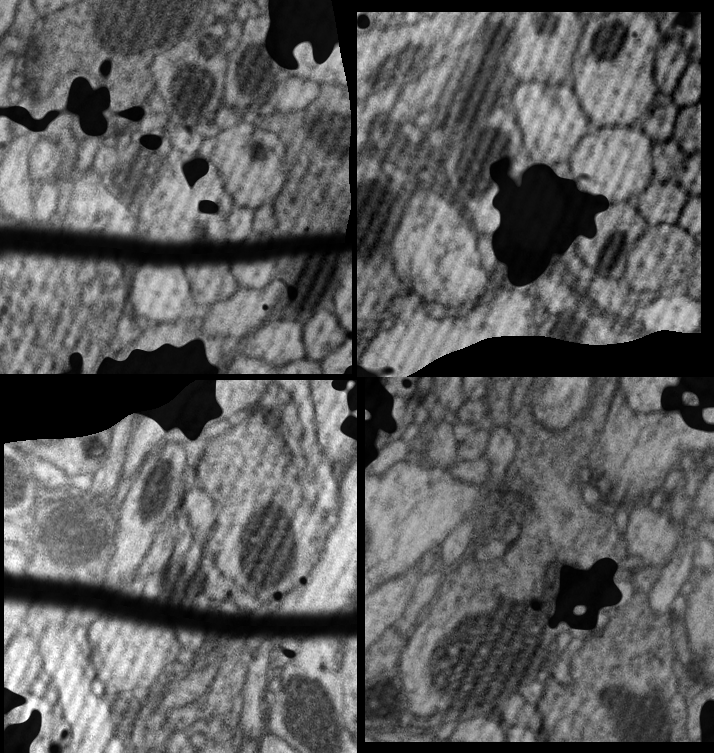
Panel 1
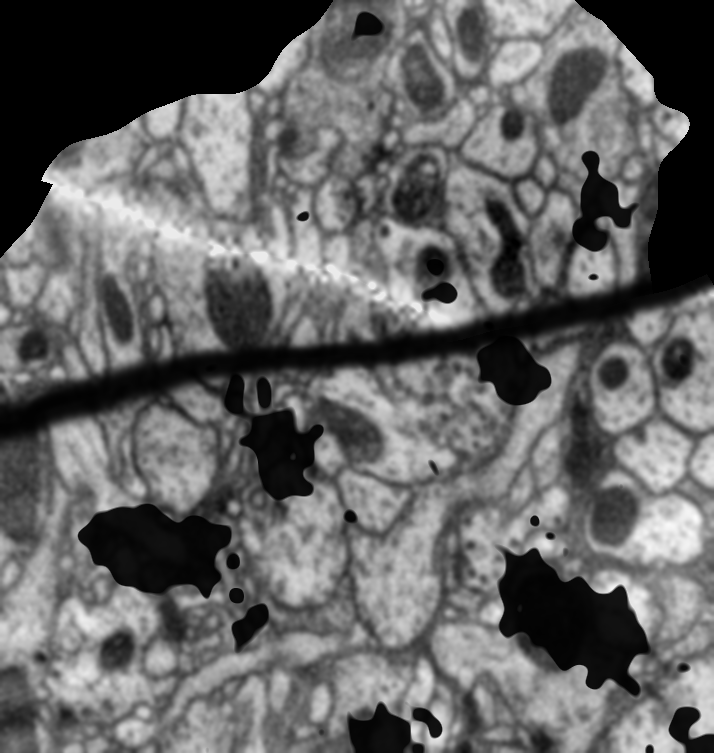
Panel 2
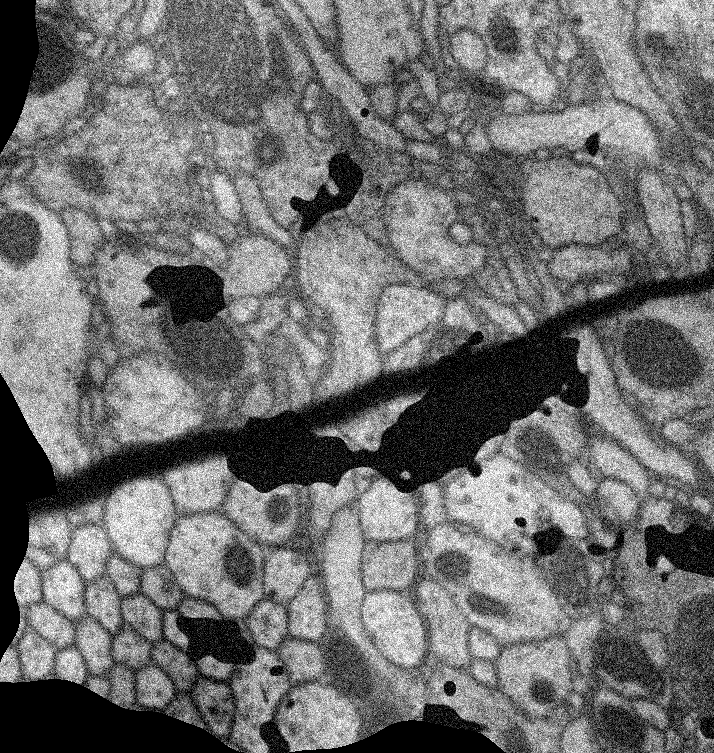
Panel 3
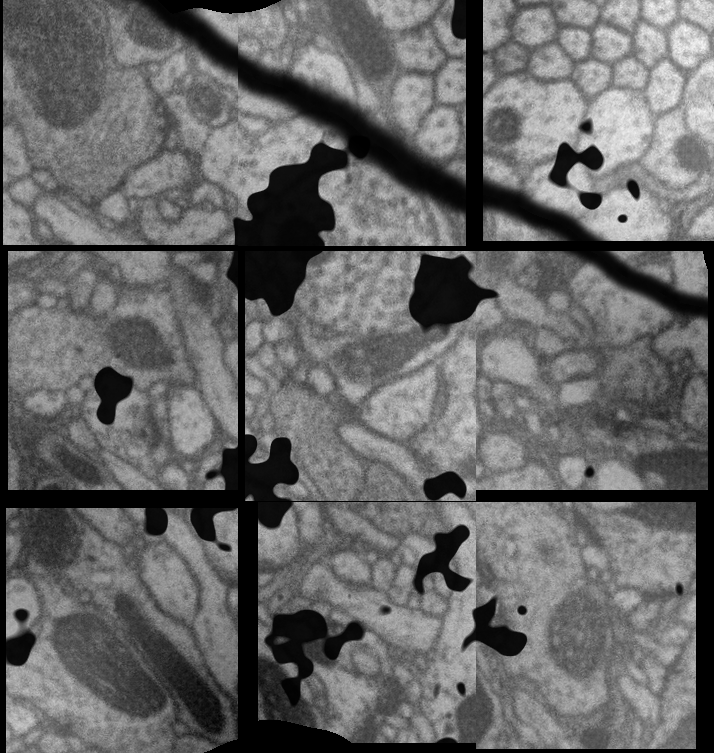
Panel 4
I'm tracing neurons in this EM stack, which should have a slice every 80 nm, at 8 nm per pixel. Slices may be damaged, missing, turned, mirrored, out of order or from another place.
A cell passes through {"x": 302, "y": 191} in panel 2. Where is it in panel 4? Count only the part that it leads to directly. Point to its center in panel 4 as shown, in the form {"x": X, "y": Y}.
{"x": 198, "y": 226}

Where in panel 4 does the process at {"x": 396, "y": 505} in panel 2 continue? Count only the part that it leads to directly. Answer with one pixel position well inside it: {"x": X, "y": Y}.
{"x": 398, "y": 409}

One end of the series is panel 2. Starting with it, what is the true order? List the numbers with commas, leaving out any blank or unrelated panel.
2, 3, 1, 4

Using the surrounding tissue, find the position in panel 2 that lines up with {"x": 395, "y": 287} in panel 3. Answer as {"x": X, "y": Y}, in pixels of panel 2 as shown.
{"x": 362, "y": 525}

